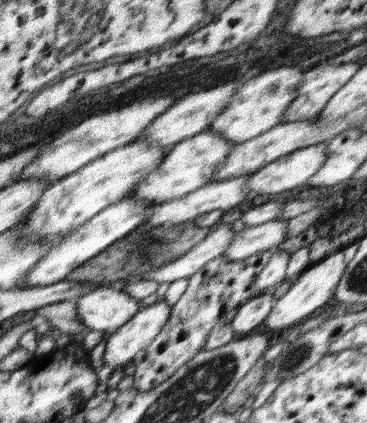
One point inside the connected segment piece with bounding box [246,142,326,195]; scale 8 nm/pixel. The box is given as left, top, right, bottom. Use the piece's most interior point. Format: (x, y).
(286, 172)

